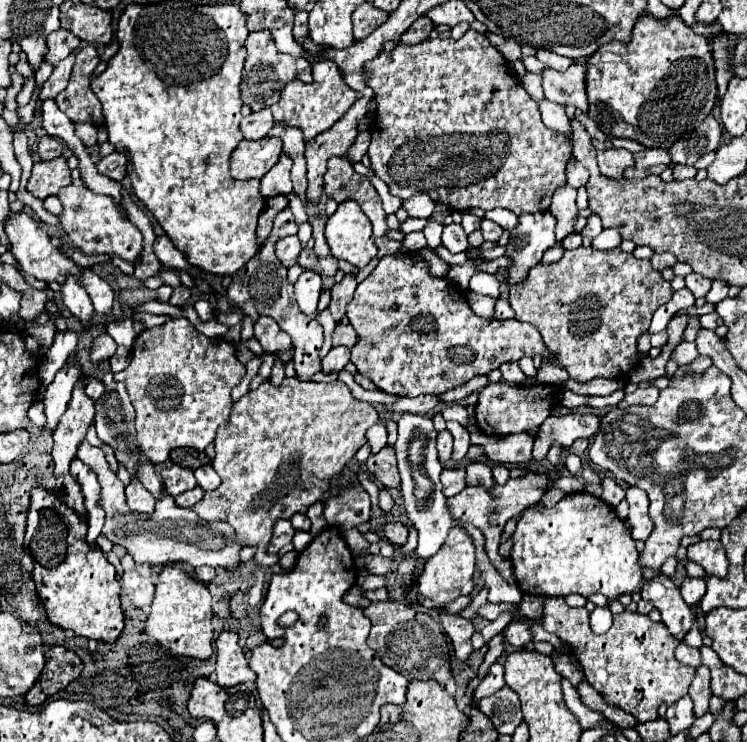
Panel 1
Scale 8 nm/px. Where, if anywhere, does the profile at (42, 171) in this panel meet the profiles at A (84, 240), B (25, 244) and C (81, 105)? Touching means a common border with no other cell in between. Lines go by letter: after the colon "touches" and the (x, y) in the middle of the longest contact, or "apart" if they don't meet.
A: touches (62, 187)
B: apart
C: apart

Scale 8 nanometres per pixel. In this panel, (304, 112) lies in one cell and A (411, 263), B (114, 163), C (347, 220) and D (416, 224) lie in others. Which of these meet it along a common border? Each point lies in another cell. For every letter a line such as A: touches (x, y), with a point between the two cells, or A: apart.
A: apart
B: apart
C: apart
D: apart

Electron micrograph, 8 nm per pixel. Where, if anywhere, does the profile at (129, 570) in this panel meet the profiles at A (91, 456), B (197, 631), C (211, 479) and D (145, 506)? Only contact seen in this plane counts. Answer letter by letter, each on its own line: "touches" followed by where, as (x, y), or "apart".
A: touches (138, 562)
B: touches (154, 593)
C: apart
D: apart

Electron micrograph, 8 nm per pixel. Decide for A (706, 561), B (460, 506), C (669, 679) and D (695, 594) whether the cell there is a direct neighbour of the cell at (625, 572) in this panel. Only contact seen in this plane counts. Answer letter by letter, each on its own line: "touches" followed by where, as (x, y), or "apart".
A: apart
B: touches (512, 571)
C: touches (554, 596)
D: apart

